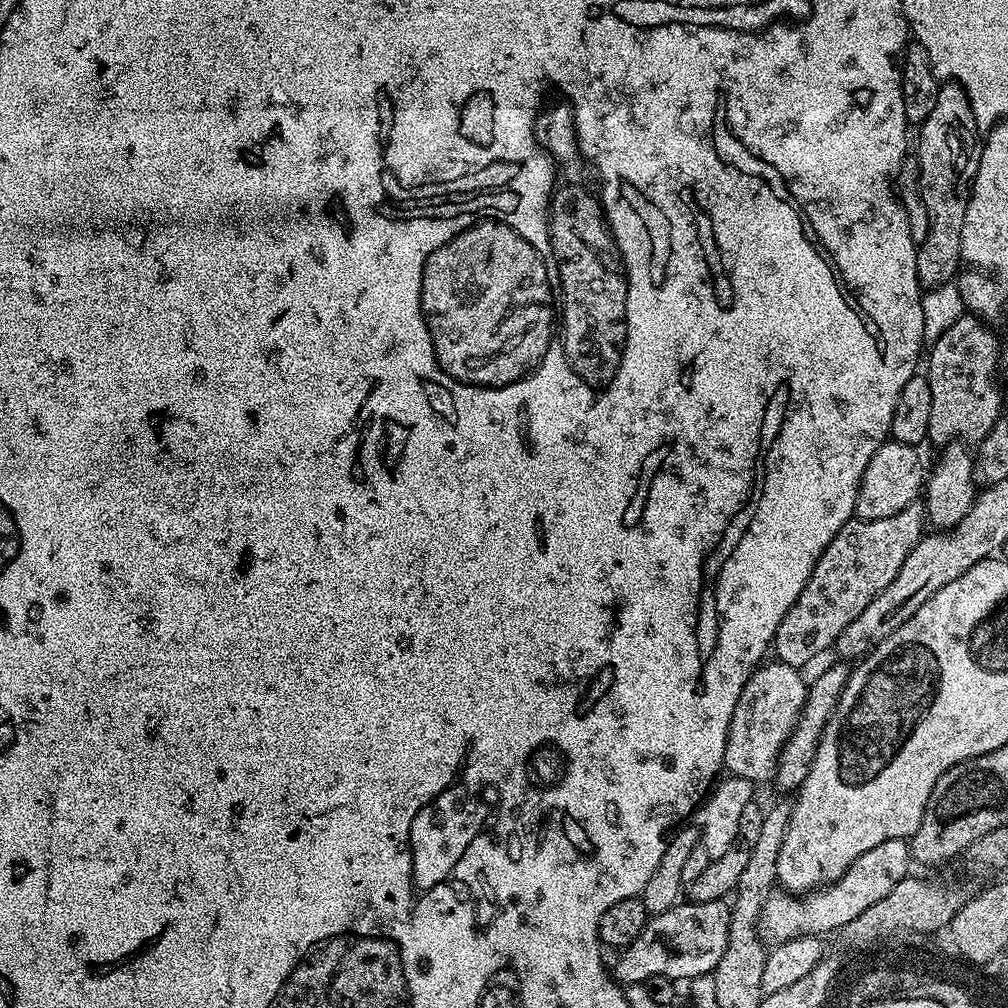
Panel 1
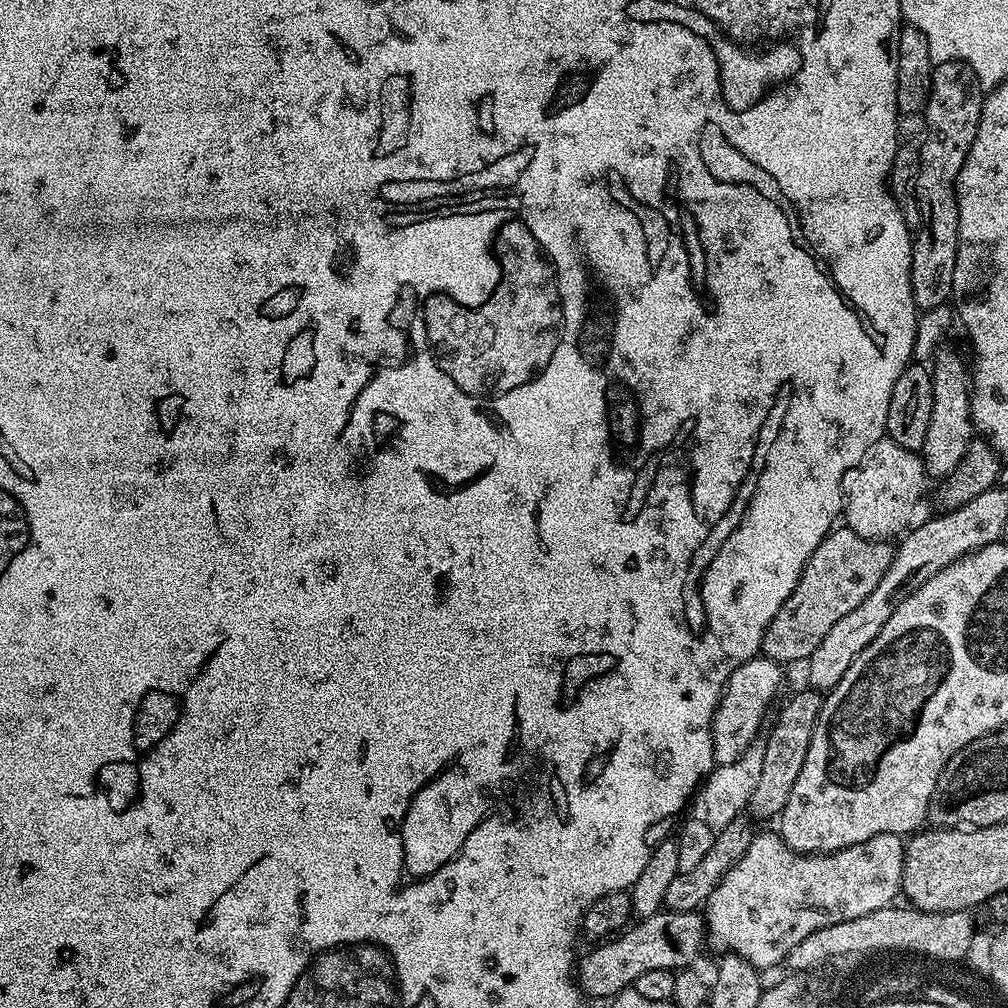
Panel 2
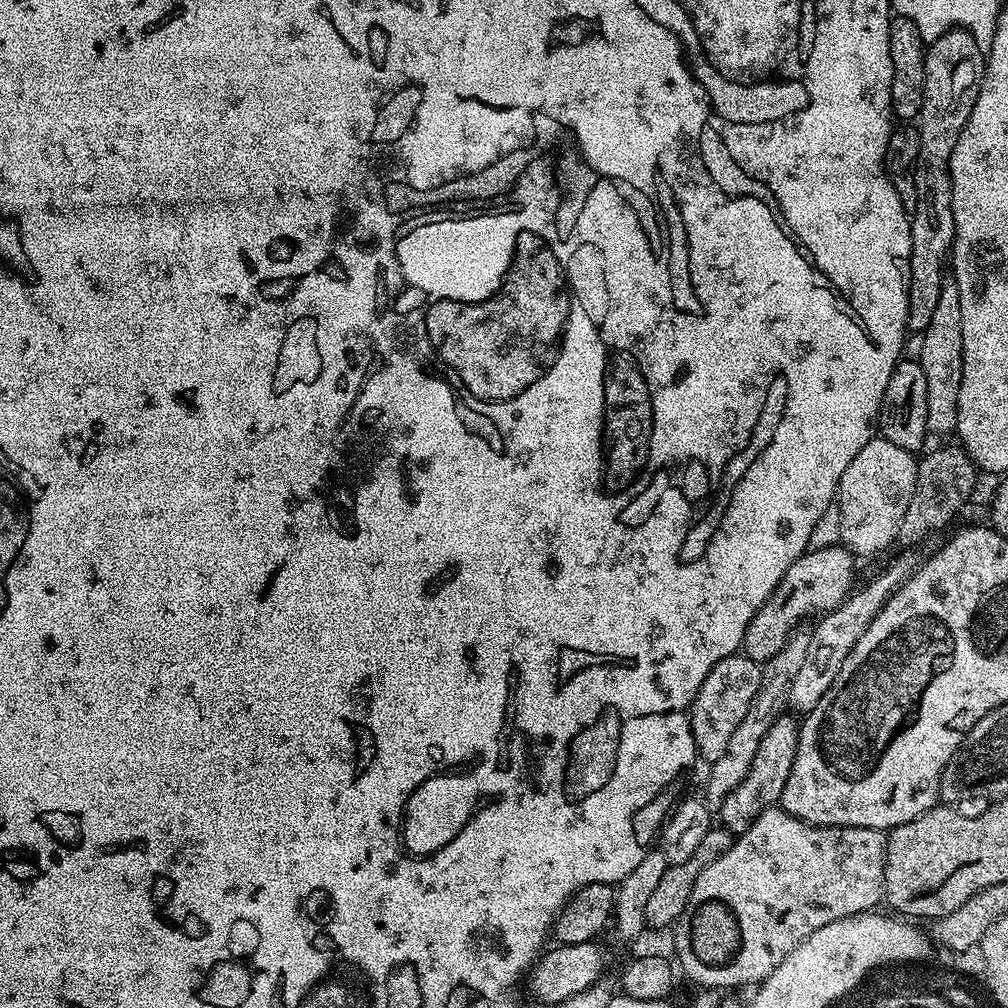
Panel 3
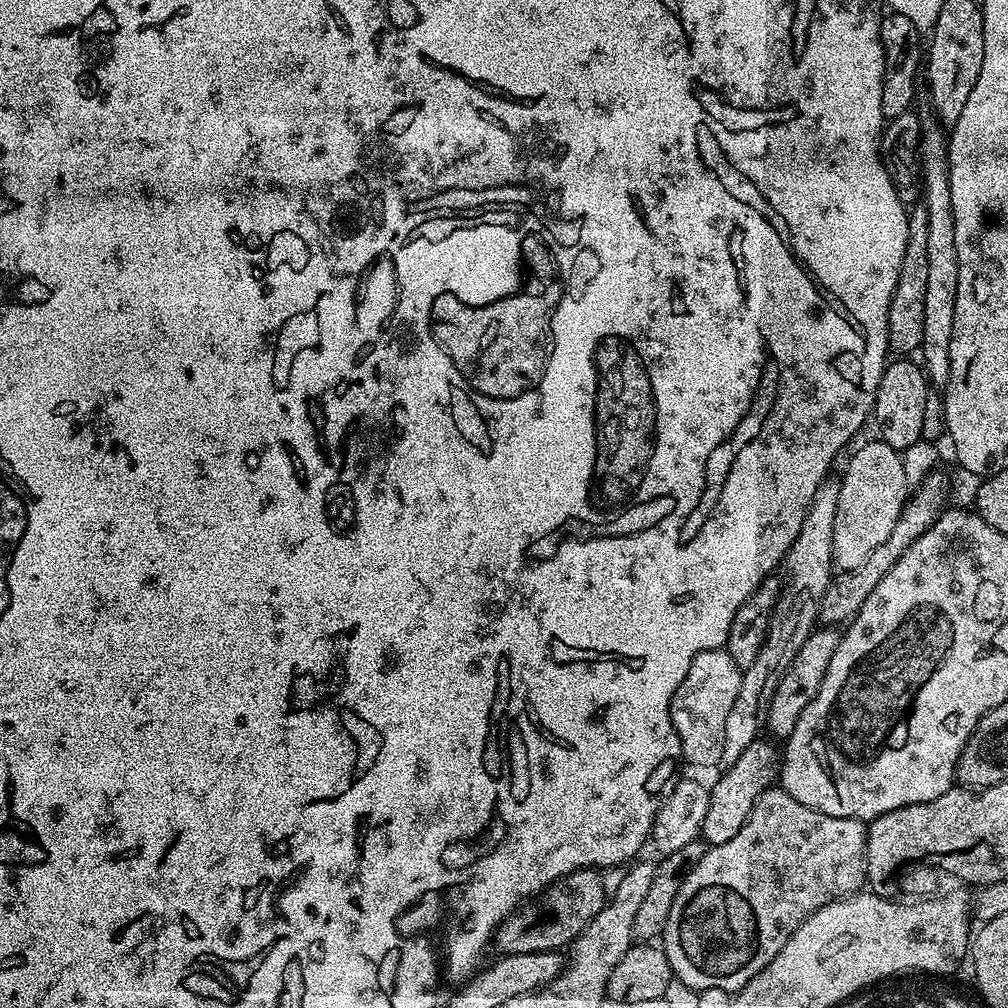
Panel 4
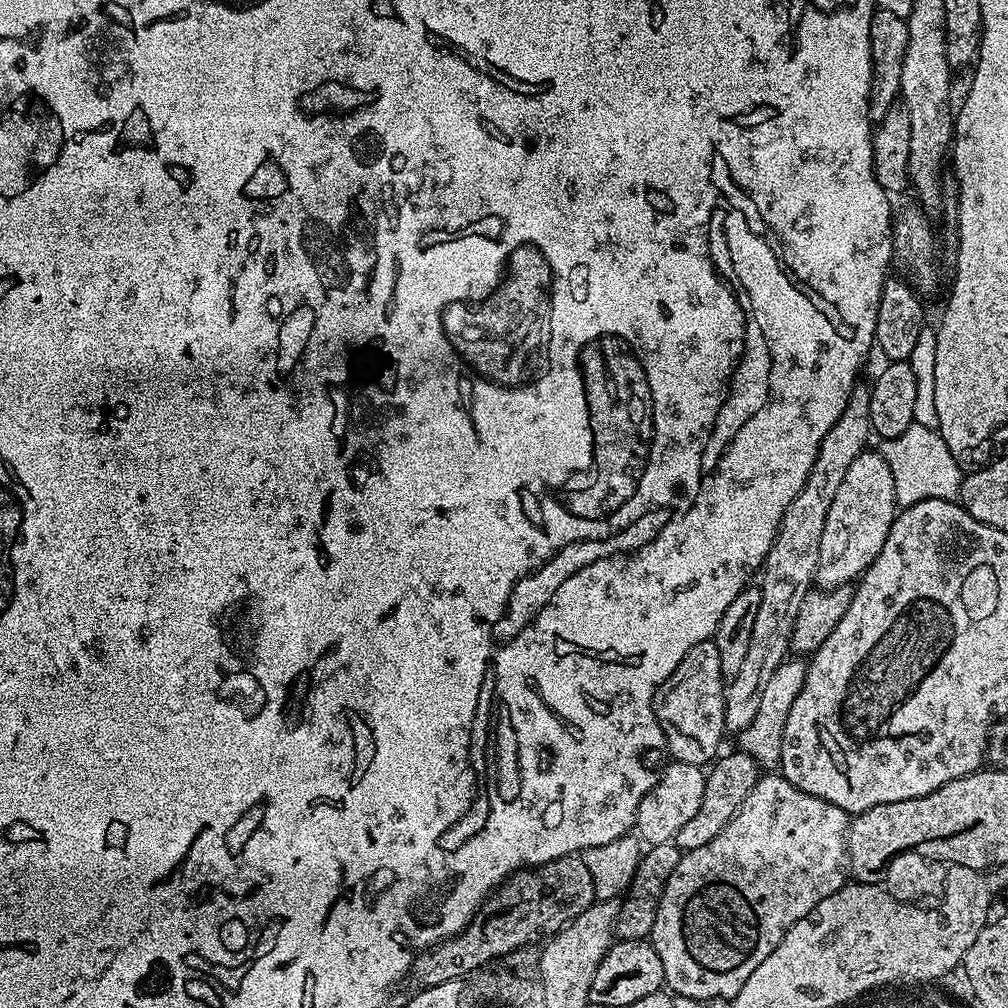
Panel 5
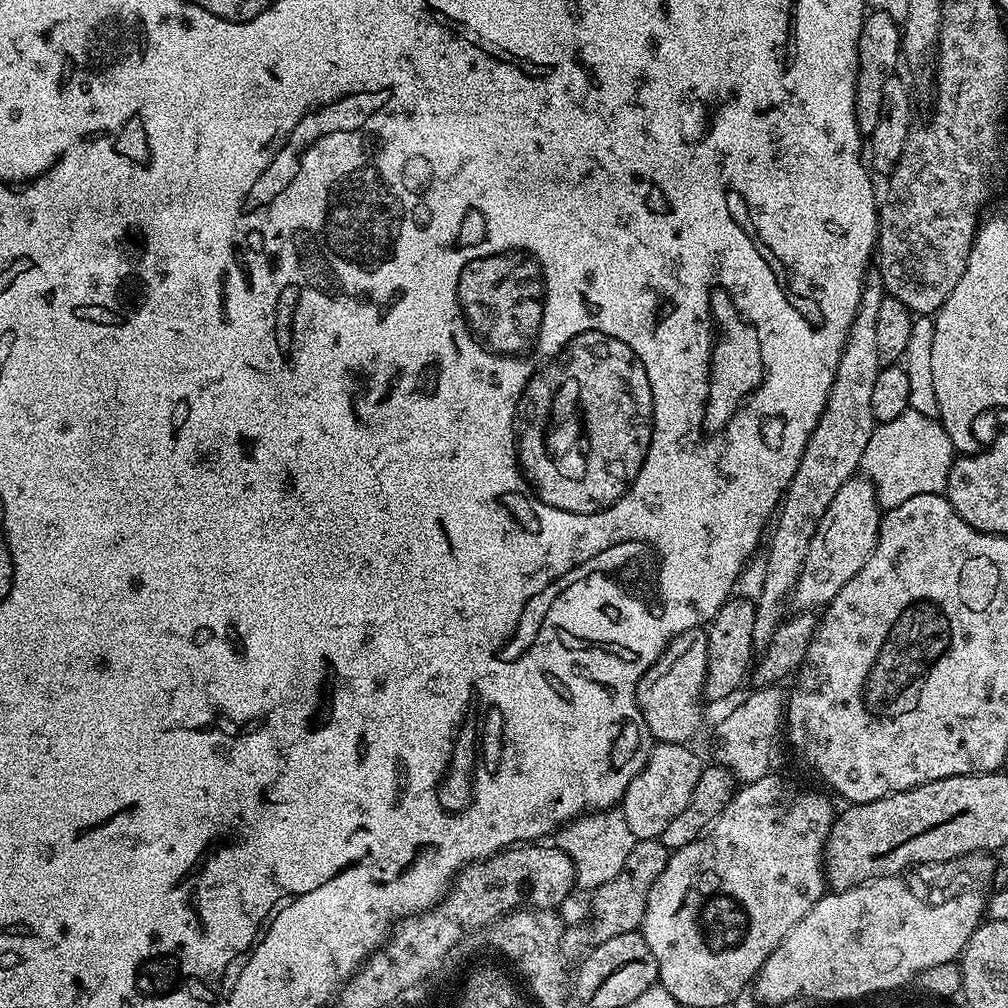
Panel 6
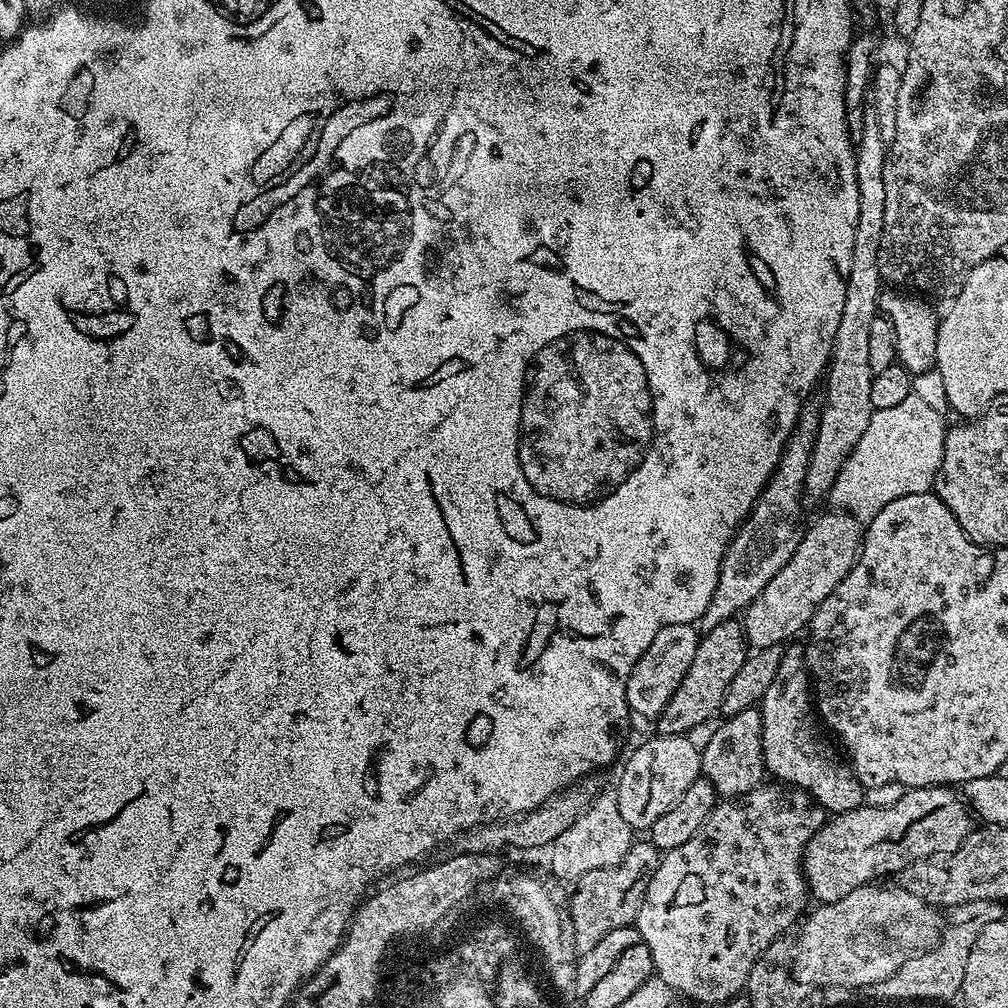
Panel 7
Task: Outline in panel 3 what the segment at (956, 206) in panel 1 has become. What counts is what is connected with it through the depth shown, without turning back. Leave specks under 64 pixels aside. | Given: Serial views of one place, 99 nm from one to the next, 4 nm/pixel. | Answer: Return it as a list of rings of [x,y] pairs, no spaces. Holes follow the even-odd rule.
[[[951,28],[937,40],[927,45],[924,54],[924,93],[918,117],[920,149],[918,158],[911,171],[916,187],[916,202],[911,213],[912,245],[908,259],[908,332],[924,332],[930,326],[930,318],[934,314],[938,294],[942,290],[942,282],[946,279],[946,261],[952,250],[952,239],[956,237],[954,226],[954,210],[952,209],[952,179],[950,178],[950,154],[954,154],[954,146],[958,142],[958,134],[962,134],[962,126],[970,118],[970,110],[974,110],[974,102],[978,98],[980,79],[984,76],[985,53],[978,46],[966,28]]]

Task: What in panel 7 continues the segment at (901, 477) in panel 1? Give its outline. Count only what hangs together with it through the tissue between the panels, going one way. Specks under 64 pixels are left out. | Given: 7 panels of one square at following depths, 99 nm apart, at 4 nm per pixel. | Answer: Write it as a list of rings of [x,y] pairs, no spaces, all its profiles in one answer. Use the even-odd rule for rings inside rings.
[[[828,510],[812,525],[803,529],[794,554],[742,613],[744,639],[753,649],[783,645],[807,629],[814,610],[846,578],[854,566],[862,543],[862,528],[853,516],[839,510]]]

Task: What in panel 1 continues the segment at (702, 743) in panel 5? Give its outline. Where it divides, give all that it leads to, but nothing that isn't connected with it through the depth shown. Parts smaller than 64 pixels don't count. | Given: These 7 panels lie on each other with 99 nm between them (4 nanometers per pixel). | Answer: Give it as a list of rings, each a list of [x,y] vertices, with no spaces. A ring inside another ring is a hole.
[[[771,663],[757,667],[746,682],[738,706],[734,706],[726,738],[724,768],[731,775],[753,782],[773,779],[782,746],[796,729],[808,693],[808,684],[800,677],[801,669],[789,664]]]

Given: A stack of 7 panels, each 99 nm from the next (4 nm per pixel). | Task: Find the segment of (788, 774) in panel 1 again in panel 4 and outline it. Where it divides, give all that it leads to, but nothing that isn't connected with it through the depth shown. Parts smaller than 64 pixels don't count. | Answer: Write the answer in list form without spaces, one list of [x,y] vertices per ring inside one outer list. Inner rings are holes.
[[[757,738],[754,742],[750,742],[750,746],[742,750],[738,762],[727,765],[723,769],[724,773],[717,778],[716,785],[711,785],[708,794],[710,806],[706,806],[706,818],[702,818],[700,827],[700,836],[705,845],[730,842],[730,838],[734,838],[734,834],[738,834],[738,830],[746,826],[746,818],[750,818],[754,802],[758,802],[760,795],[777,783],[782,752],[777,745],[775,748],[771,744],[773,743],[771,739],[768,739],[769,741],[764,739]]]

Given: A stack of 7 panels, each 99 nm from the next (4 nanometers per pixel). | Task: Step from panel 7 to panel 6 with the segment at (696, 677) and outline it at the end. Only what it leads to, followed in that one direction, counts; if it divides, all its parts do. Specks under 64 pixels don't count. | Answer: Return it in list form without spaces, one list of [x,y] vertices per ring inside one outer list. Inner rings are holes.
[[[739,594],[733,595],[718,610],[718,614],[707,625],[708,665],[704,679],[703,699],[724,700],[740,688],[743,680],[747,681],[754,664],[754,614],[756,605]]]

